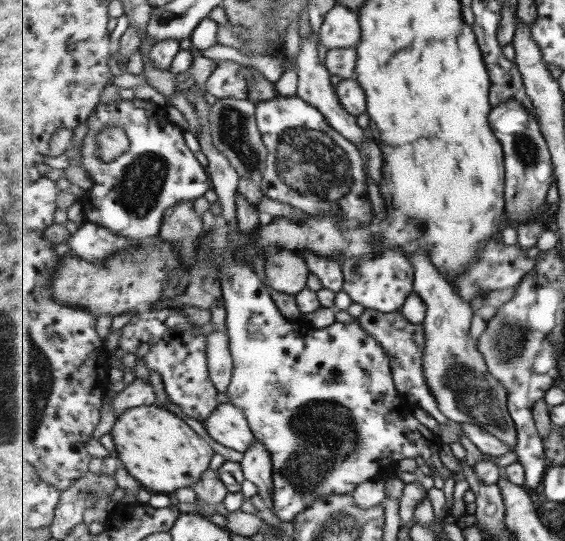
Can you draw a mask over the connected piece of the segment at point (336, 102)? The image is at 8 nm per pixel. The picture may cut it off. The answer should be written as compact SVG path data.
M311 30L307 38L300 38L300 49L297 53L295 64L299 75L299 88L297 95L302 99L307 100L314 107L319 108L323 112L324 117L332 124L332 127L336 128L346 139L349 139L352 143L355 143L365 155L367 155L367 167L369 167L369 175L371 178L378 182L380 187L380 181L384 179L384 155L382 155L382 149L378 147L376 140L370 140L367 138L367 129L362 129L358 125L358 119L352 115L341 103L339 95L336 91L336 85L332 85L332 73L327 68L325 62L320 61L320 53L318 53L318 41L319 34L313 33Z

